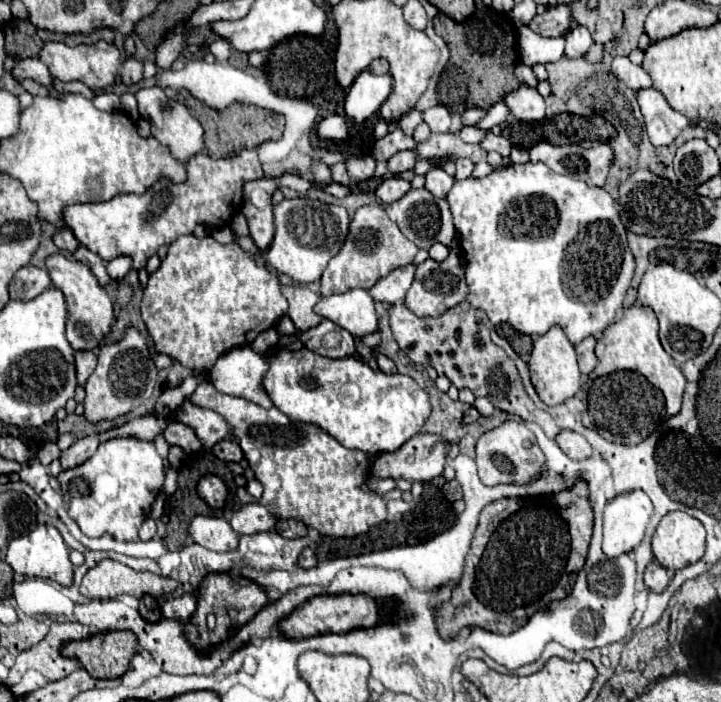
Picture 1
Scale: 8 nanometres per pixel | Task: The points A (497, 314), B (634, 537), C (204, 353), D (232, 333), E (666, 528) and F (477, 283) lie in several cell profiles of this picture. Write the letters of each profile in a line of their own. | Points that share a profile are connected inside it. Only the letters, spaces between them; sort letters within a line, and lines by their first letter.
A F
B
C D
E

